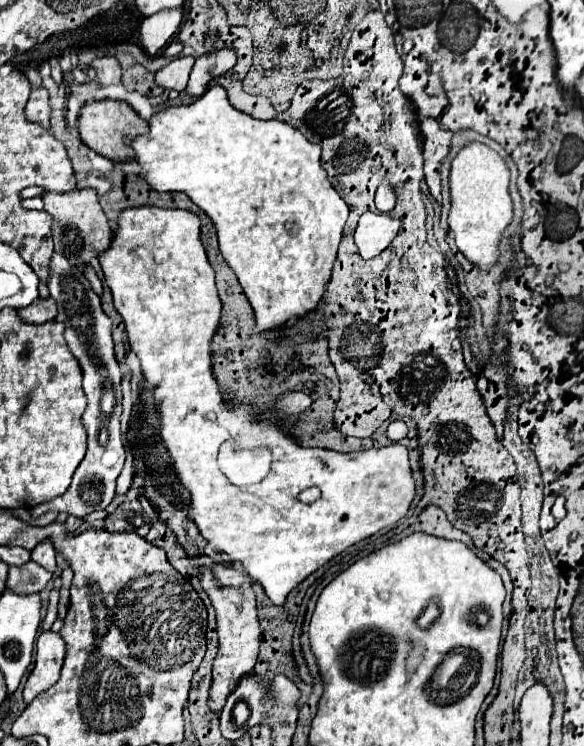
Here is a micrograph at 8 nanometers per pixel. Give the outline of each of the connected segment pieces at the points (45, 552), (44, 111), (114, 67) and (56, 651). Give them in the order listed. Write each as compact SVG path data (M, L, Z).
M51 540L39 542L31 552L31 560L41 564L49 572L55 572L55 548L53 548L53 542Z
M41 86L37 90L31 92L31 98L25 106L25 118L29 122L37 122L39 126L51 130L49 126L49 114L51 114L51 108L49 108L49 96L47 96L47 90Z
M113 56L105 58L95 58L91 62L91 68L97 72L97 82L101 86L111 86L111 84L121 84L121 68L119 62Z
M43 632L37 638L37 656L35 656L35 668L31 670L25 688L23 688L23 700L29 704L37 694L45 692L49 686L53 686L59 680L59 672L65 658L65 642L55 632Z

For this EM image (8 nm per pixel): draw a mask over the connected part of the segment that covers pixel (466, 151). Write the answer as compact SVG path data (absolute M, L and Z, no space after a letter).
M469 142L453 160L451 176L451 212L449 228L457 248L479 270L489 270L501 258L499 242L513 222L513 202L509 196L509 168L505 160L481 142Z

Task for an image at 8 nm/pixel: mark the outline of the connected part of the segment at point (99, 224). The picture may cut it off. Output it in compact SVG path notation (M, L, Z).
M75 188L65 194L61 192L45 192L43 194L45 212L53 216L53 240L55 240L55 252L63 254L73 262L73 266L81 268L91 262L91 258L99 258L109 246L111 246L111 226L107 222L105 212L99 206L97 194L93 188Z

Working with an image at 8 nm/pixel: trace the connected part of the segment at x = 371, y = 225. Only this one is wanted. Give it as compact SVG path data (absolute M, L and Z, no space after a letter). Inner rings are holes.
M365 212L353 234L359 254L365 260L381 254L381 250L385 250L389 246L389 242L395 238L399 228L401 228L401 220L389 218L385 214Z

